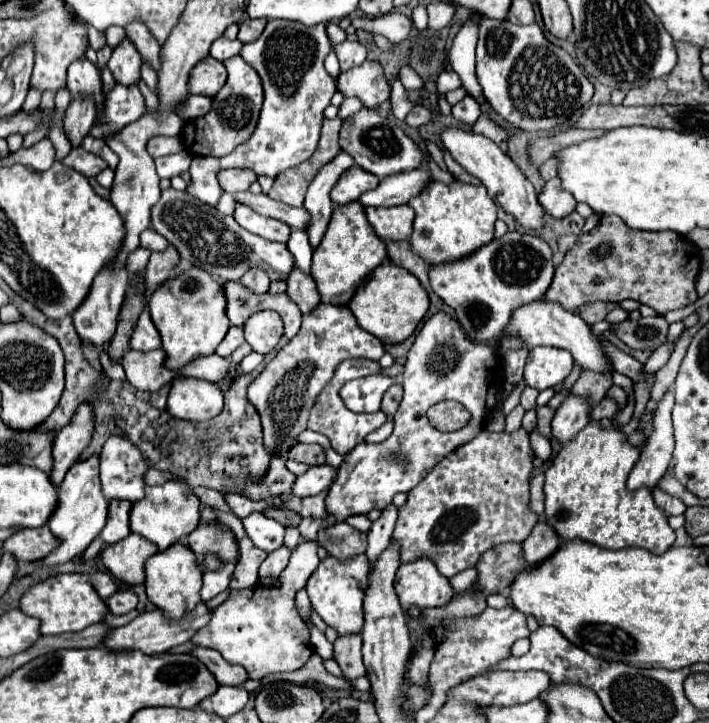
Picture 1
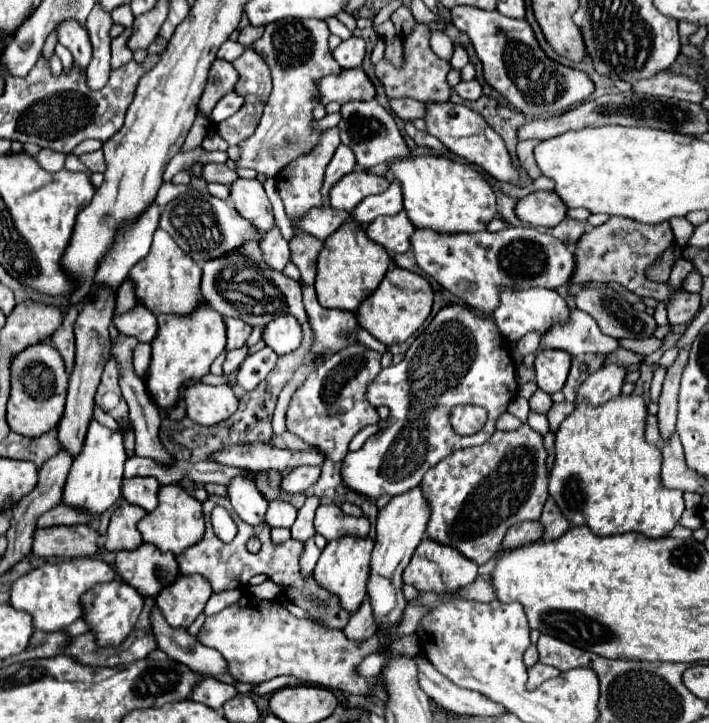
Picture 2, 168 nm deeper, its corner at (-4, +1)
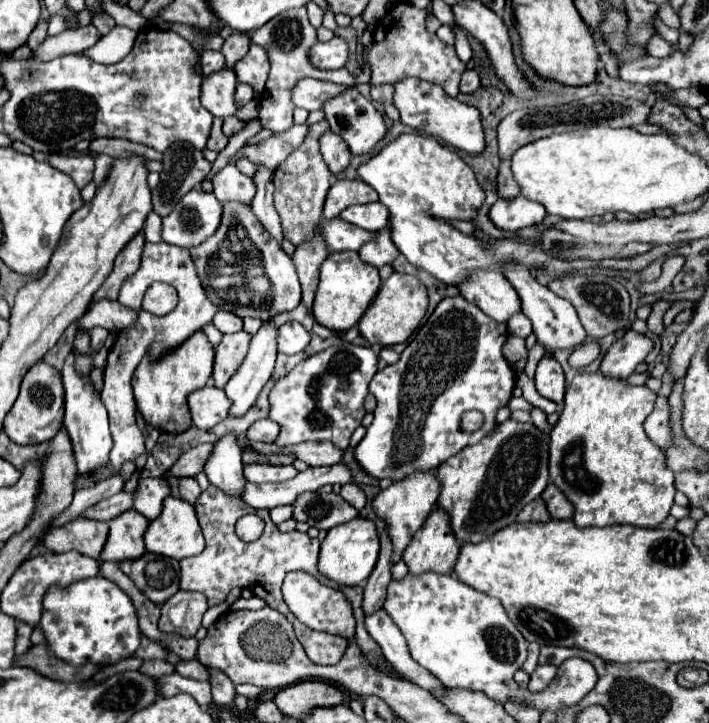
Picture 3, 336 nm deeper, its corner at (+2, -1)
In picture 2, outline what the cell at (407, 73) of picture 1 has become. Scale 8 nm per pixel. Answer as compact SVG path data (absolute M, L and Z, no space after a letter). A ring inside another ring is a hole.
M400 6L400 8L392 14L392 18L390 18L390 20L394 22L394 26L396 26L396 30L398 30L398 34L400 34L400 36L404 36L404 34L410 30L410 26L414 26L414 24L416 24L416 20L414 20L412 12L410 12L406 6Z

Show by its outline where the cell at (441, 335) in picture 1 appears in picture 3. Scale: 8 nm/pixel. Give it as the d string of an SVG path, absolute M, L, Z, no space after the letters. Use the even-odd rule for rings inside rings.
M462 296L444 298L424 326L416 332L412 342L400 354L396 364L378 370L370 382L370 394L374 394L378 406L374 410L374 420L366 430L362 442L354 448L354 458L360 468L376 478L390 478L392 482L404 480L414 472L430 472L440 466L450 456L458 454L464 446L472 446L488 436L496 426L496 412L506 406L512 398L512 388L516 374L512 366L502 356L502 344L508 338L508 326L498 324L488 318L478 306L470 304ZM468 410L480 410L484 414L484 424L476 432L460 430L460 416Z

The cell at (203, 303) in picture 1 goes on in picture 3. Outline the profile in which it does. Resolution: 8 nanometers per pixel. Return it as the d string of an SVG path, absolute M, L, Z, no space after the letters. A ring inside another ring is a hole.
M202 330L194 332L188 340L184 340L180 346L172 348L170 352L162 354L160 358L154 358L148 352L138 364L132 378L134 398L148 426L162 428L164 432L188 430L192 426L192 420L190 420L186 396L206 386L208 378L212 376L212 364L214 364L214 346L208 342Z

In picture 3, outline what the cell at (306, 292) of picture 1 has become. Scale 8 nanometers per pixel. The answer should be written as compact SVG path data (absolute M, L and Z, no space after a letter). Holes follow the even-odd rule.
M322 120L314 126L310 126L310 134L306 136L304 144L300 148L296 148L274 172L274 208L280 214L282 220L282 230L284 230L284 238L290 240L294 246L300 246L300 242L306 242L314 228L316 222L322 220L322 206L330 188L330 180L332 174L326 166L326 162L322 160L320 154L320 134L324 134L328 130L328 122Z

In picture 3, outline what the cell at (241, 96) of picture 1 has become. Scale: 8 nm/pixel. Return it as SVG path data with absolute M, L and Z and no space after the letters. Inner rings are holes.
M250 44L250 52L240 62L236 62L236 66L234 66L238 82L252 86L256 96L264 92L268 70L270 70L270 64L268 64L266 50L256 46L256 44Z

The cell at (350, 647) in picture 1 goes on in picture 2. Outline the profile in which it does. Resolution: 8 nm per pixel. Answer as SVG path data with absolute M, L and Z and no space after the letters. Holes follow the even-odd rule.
M364 598L362 606L352 614L348 626L344 628L344 634L346 634L350 640L366 640L366 638L370 638L376 630L378 630L378 624L376 624L376 618L374 618L374 614L372 614L370 600Z

